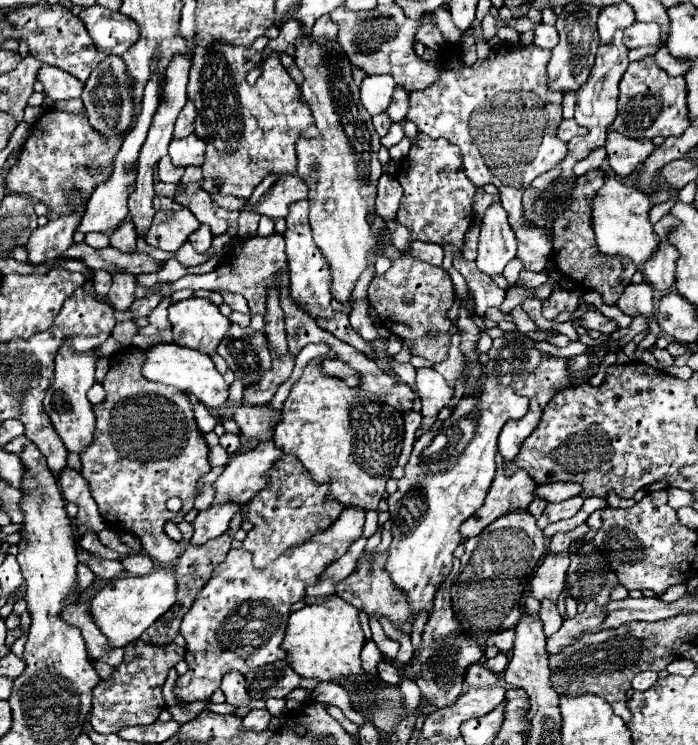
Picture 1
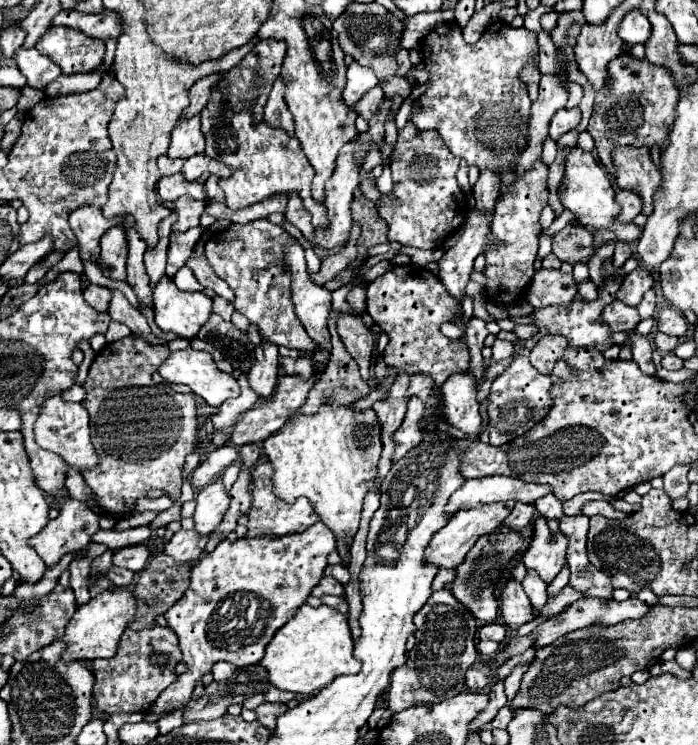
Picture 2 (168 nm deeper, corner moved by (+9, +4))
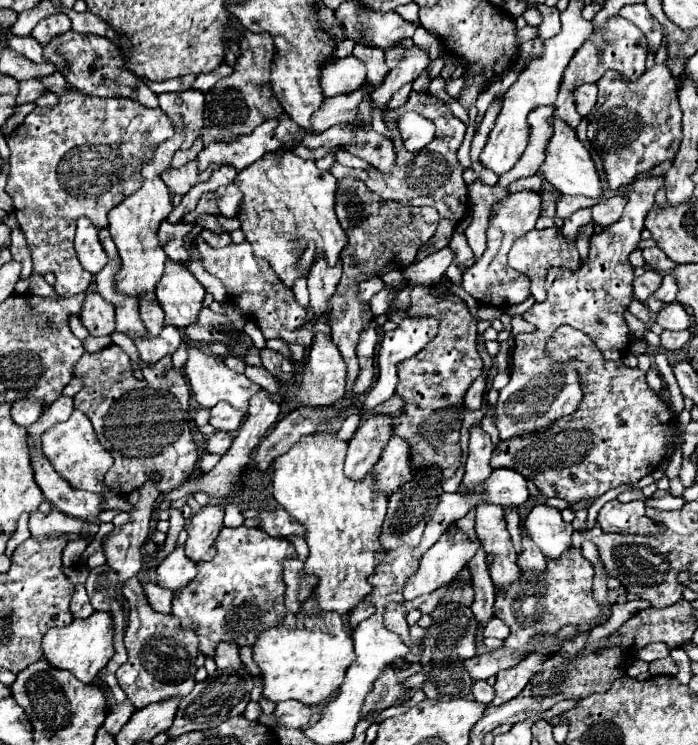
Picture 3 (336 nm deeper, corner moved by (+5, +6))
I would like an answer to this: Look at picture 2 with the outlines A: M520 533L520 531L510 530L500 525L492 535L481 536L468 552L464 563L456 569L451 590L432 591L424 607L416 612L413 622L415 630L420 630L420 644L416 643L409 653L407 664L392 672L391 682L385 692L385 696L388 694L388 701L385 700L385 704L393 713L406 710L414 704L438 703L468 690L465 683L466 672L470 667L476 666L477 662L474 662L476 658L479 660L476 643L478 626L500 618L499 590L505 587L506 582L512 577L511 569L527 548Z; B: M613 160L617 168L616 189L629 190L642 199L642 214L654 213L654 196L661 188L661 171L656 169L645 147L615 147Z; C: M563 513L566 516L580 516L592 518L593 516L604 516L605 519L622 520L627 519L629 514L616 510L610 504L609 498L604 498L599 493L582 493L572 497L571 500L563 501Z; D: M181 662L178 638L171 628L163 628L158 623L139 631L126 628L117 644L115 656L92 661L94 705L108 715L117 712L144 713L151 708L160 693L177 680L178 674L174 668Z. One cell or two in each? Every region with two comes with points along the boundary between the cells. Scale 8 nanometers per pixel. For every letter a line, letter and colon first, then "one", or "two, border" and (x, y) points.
A: two, border (451, 590), (451, 593), (468, 609), (478, 624)
B: one
C: two, border (603, 498), (588, 501), (582, 507), (583, 514)
D: one

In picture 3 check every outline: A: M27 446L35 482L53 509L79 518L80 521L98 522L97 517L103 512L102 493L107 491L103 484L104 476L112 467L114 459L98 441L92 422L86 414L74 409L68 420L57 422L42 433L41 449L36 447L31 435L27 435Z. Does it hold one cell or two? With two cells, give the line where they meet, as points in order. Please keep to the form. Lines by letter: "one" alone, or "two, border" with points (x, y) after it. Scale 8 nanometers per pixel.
A: two, border (41, 449), (40, 451), (50, 464), (75, 488), (101, 493)

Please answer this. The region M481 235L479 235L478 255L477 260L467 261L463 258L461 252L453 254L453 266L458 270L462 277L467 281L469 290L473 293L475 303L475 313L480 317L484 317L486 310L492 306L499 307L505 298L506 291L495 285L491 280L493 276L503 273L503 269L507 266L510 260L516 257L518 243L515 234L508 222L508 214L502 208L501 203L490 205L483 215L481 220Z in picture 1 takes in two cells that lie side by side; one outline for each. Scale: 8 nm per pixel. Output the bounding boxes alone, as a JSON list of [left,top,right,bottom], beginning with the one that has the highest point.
[[476,203,518,276],[453,252,506,317]]

